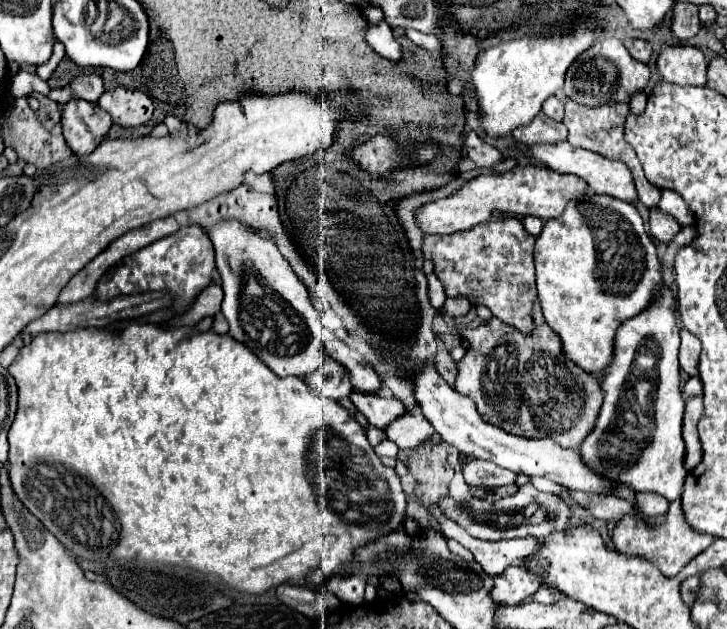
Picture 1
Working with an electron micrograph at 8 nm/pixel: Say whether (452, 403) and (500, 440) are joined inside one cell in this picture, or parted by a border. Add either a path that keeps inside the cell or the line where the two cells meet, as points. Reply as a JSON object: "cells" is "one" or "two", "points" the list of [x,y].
{"cells":"one","points":[[457,418],[477,433],[498,438]]}

